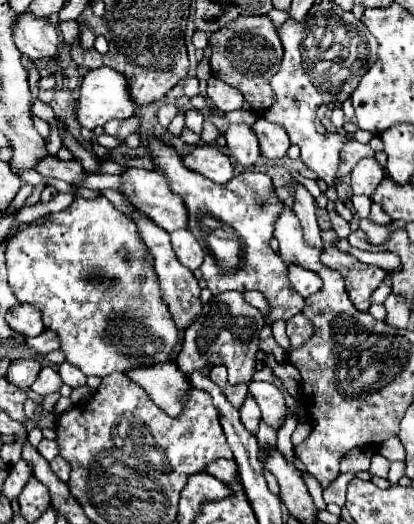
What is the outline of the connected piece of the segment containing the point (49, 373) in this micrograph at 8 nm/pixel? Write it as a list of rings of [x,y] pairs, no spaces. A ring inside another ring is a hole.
[[[44,366],[44,368],[40,370],[36,382],[34,382],[30,388],[32,388],[32,392],[36,392],[38,396],[44,398],[44,396],[48,396],[48,394],[52,394],[52,392],[58,392],[58,390],[62,388],[62,378],[60,378],[60,374],[58,374],[54,368]]]

